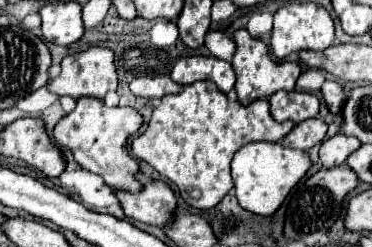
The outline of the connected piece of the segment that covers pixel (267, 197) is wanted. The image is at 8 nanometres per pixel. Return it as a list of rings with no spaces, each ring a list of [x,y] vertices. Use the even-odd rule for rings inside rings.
[[[259,141],[259,143],[249,143],[241,147],[235,153],[231,163],[231,175],[233,175],[235,195],[239,199],[239,205],[255,215],[273,215],[281,207],[289,191],[309,171],[309,167],[311,167],[311,161],[307,153],[299,149],[283,147],[281,143]]]

